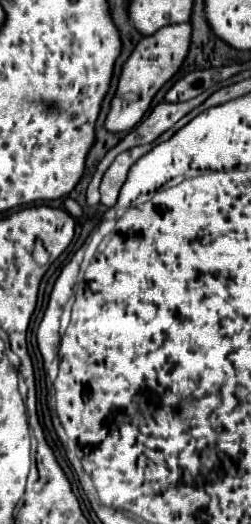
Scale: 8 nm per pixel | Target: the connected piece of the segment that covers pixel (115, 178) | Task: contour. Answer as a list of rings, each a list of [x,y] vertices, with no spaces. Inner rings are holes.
[[[155,143],[139,145],[139,147],[133,147],[131,151],[123,151],[119,157],[115,157],[115,161],[111,163],[111,167],[109,167],[107,173],[103,175],[101,187],[99,187],[101,203],[103,203],[105,207],[113,207],[113,205],[115,205],[117,195],[119,195],[119,189],[121,189],[121,185],[123,185],[125,179],[127,179],[129,163],[133,165],[141,155],[145,155],[145,153],[151,151],[153,147],[155,147]]]

